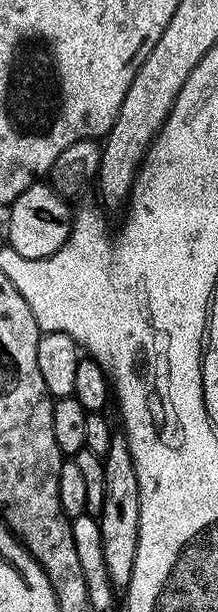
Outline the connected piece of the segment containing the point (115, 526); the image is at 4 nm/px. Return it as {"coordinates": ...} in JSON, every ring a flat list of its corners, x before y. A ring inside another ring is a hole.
{"coordinates":[[113,432,110,451,102,460,106,479,106,495,102,495,102,511,98,518,102,531,102,559,106,559,106,575,113,589,124,591,134,575,134,559,138,555,140,496,138,473,134,471,134,461,123,432]]}

